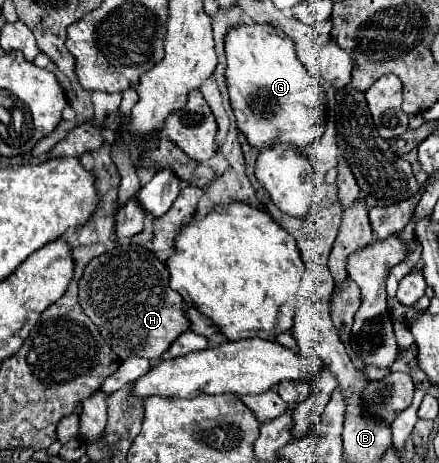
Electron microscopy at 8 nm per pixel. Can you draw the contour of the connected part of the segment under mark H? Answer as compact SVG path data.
M118 244L94 258L80 278L78 302L120 360L130 356L160 358L188 330L188 318L184 318L186 302L170 288L166 266L154 252L138 244Z

